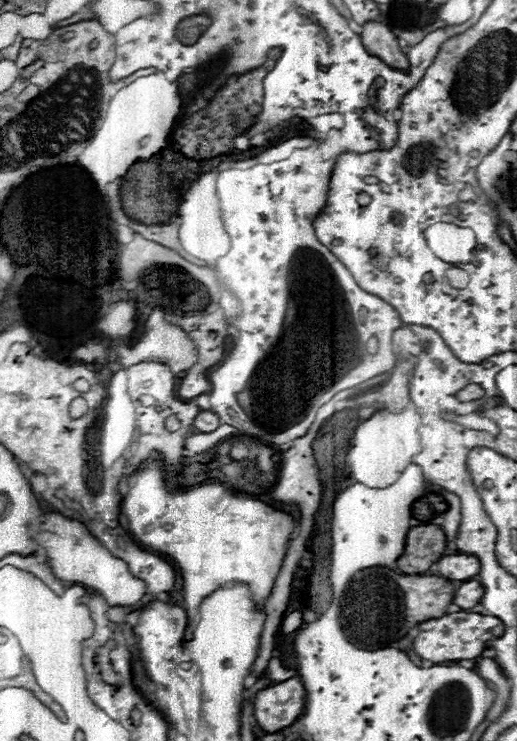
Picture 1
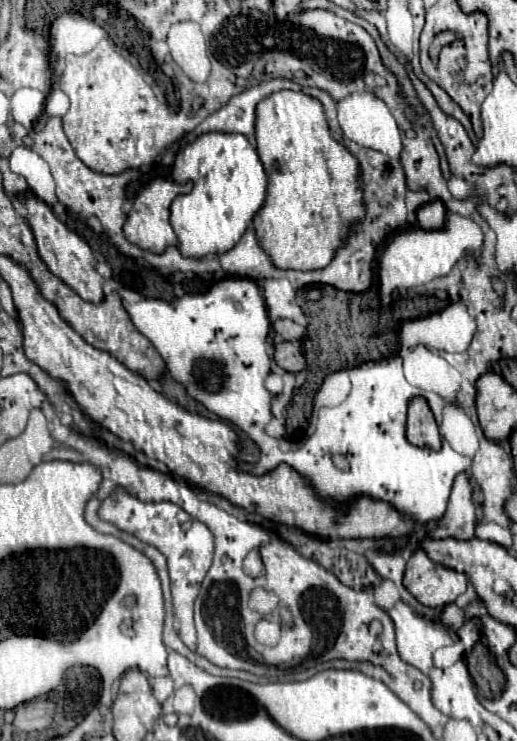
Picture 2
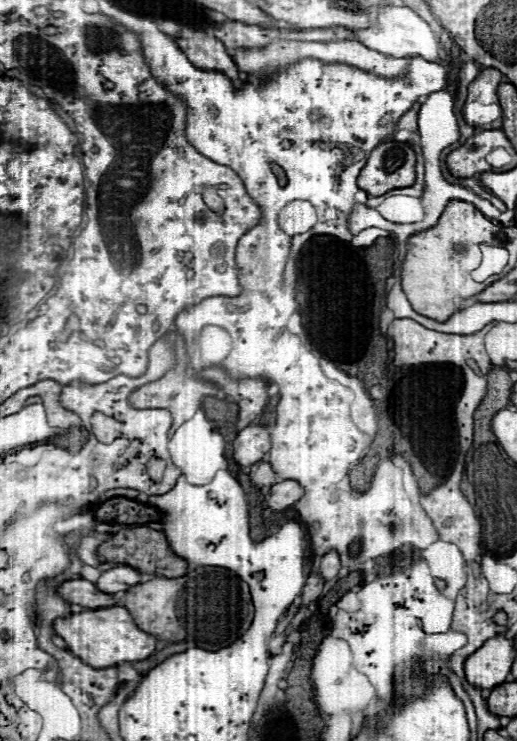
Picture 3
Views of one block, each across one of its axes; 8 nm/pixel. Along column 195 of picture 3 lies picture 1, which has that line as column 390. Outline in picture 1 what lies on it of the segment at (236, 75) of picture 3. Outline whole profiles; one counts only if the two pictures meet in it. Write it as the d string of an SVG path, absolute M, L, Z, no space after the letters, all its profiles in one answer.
M364 22L360 38L362 38L364 48L370 54L384 60L388 66L396 66L396 68L404 68L404 70L408 68L406 54L398 48L398 40L386 24L382 24L382 22Z

